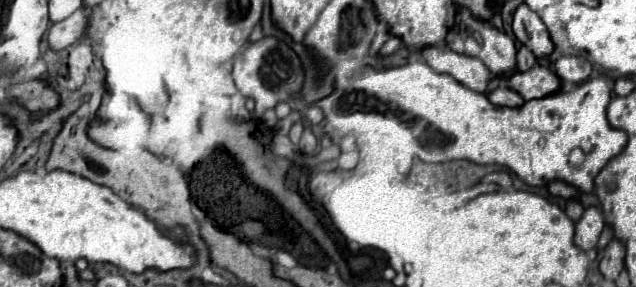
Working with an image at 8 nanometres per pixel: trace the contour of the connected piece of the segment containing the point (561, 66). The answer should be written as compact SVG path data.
M560 57L554 63L554 69L562 81L574 85L580 85L580 81L586 81L592 73L592 65L584 57Z

